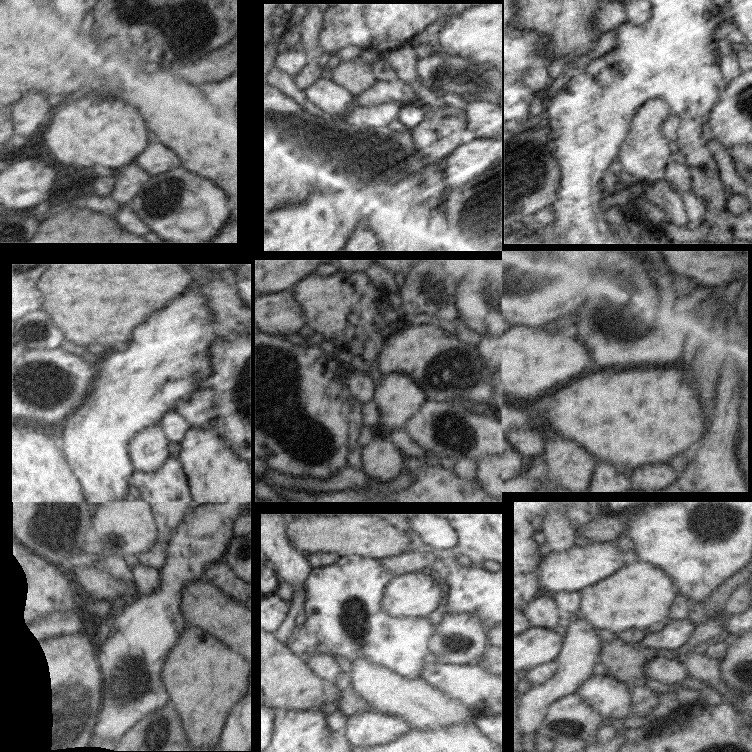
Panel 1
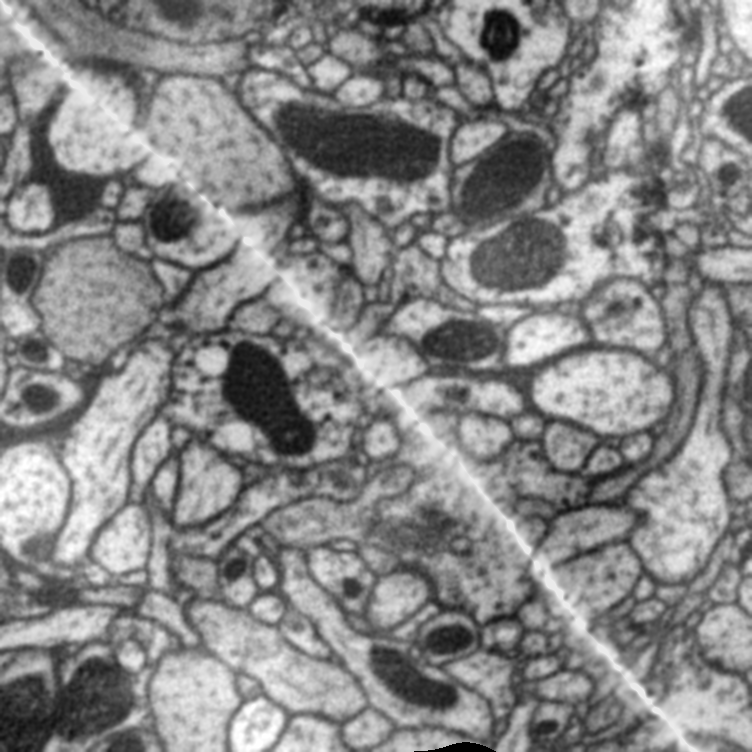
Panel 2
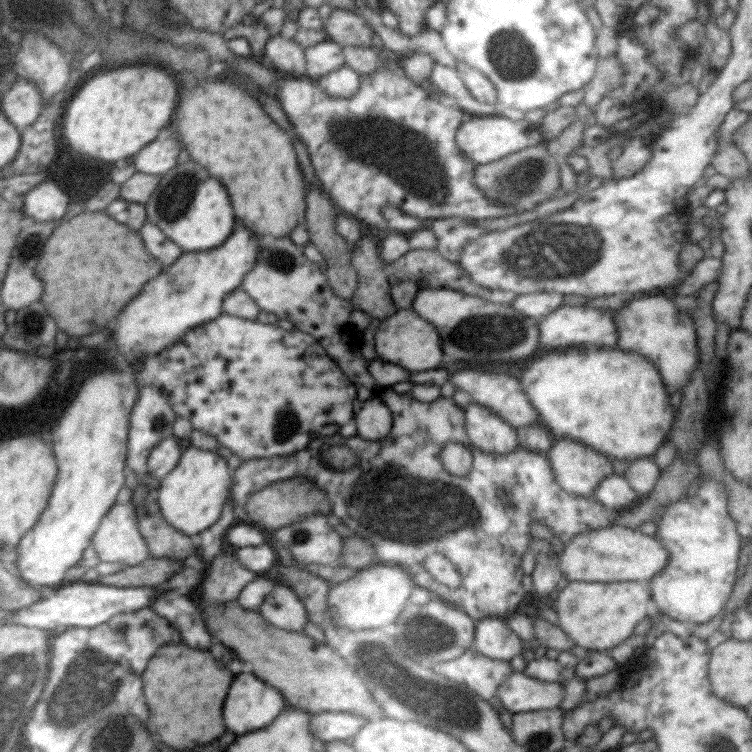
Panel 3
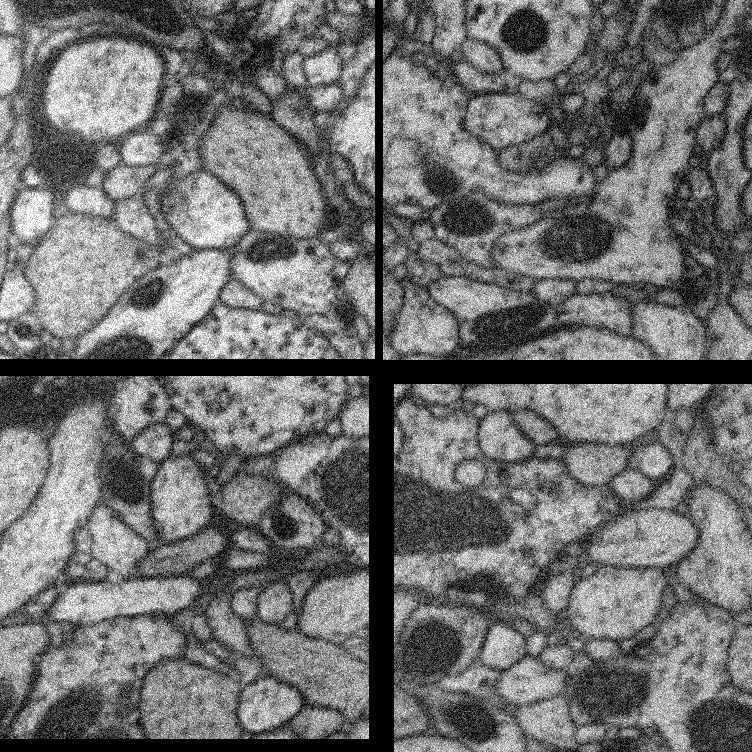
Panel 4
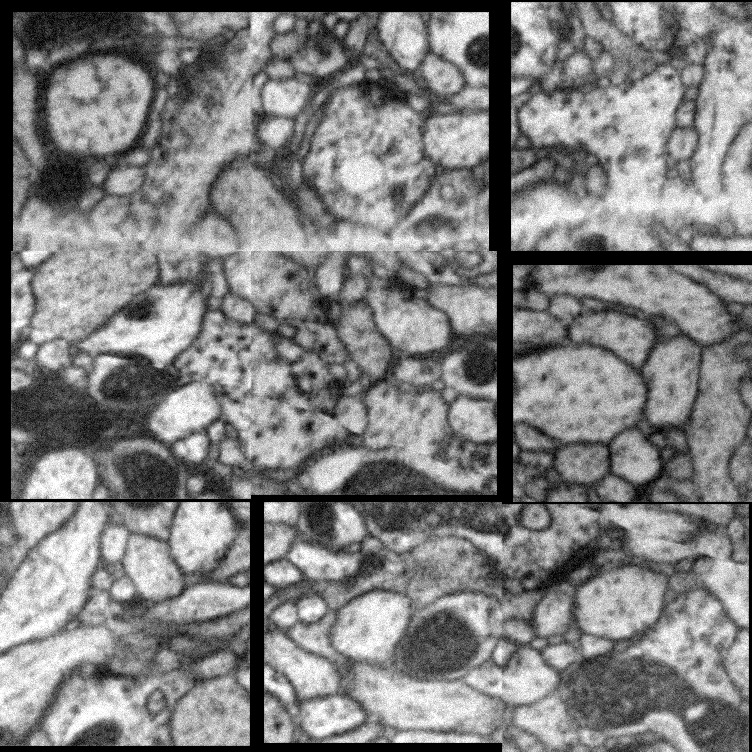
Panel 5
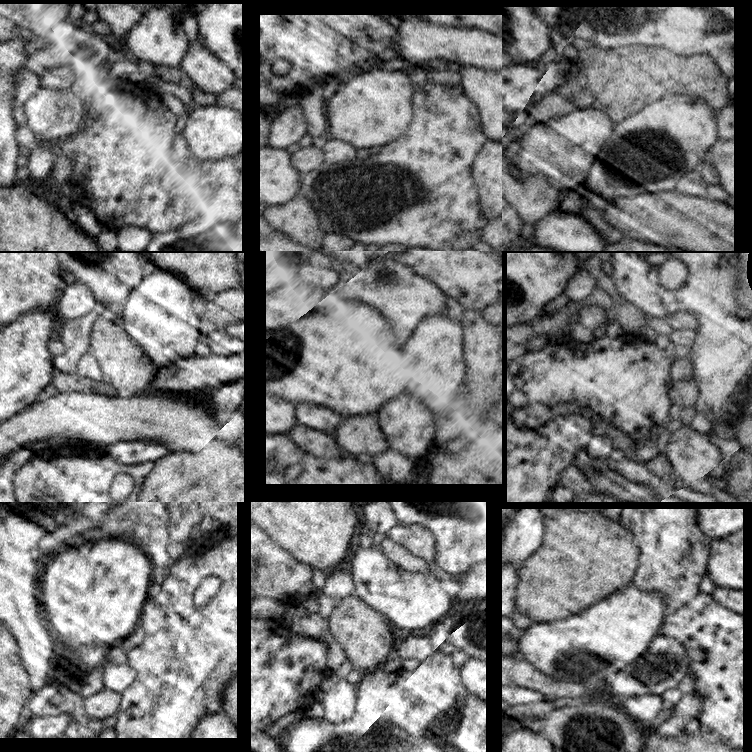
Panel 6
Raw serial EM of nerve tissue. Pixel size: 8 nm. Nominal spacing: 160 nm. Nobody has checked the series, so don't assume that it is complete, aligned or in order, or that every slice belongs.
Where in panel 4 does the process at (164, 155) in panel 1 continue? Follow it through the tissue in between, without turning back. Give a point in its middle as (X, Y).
(143, 148)

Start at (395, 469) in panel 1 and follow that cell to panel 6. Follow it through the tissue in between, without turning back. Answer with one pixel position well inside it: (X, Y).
(338, 706)

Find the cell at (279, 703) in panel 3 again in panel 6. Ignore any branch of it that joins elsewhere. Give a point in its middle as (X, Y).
(568, 232)

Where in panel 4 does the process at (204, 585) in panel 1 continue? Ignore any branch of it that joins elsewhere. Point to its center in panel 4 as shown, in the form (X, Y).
(328, 676)

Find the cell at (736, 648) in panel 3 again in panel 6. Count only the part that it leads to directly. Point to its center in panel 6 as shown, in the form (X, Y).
(501, 170)

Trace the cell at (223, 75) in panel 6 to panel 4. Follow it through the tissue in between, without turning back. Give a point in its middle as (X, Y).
(484, 57)

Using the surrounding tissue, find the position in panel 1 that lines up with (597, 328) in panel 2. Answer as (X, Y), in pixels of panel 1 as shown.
(617, 343)

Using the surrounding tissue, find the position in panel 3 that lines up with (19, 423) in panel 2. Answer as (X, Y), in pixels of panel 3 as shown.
(12, 410)

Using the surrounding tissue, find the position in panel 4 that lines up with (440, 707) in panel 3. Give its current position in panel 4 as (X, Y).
(454, 710)

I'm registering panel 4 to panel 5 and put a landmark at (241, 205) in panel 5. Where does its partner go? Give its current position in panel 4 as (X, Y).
(252, 179)

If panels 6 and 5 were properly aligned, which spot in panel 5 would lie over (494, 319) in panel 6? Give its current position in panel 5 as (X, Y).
(731, 362)

